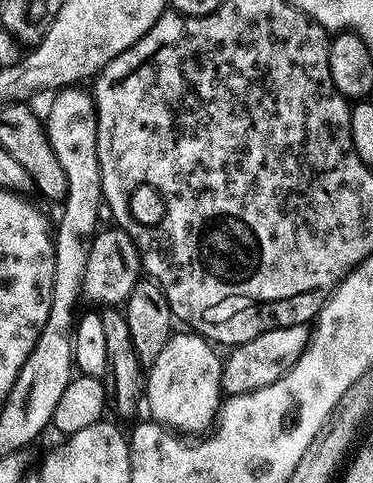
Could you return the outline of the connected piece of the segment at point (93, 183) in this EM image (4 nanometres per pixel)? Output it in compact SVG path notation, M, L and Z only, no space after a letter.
M83 87L60 89L51 101L51 110L45 113L47 138L53 153L61 163L67 180L67 195L61 202L63 208L63 227L55 237L56 258L86 258L89 242L96 232L99 221L99 204L104 204L103 176L99 170L97 155L97 119L95 118L95 99Z

